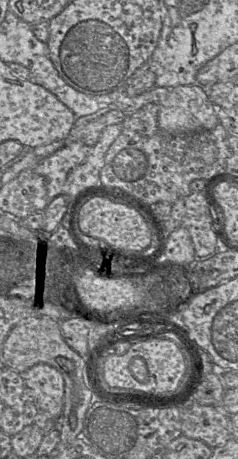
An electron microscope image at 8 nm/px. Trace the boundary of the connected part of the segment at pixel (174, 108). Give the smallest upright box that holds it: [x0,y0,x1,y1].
[158,83,219,135]

